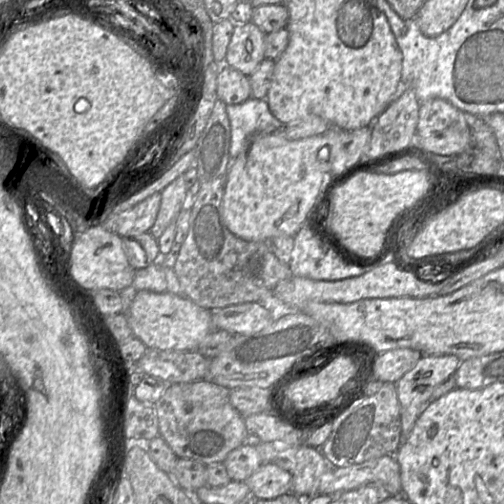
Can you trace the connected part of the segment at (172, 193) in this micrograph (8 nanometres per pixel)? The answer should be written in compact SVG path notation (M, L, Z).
M183 174L161 191L160 208L150 234L158 239L168 225L177 218L186 199L187 188Z

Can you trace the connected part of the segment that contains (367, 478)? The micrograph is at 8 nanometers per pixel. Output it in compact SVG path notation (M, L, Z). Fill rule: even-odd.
M394 455L330 468L319 478L316 495L349 491L368 483L381 484L391 496L402 496L400 465Z

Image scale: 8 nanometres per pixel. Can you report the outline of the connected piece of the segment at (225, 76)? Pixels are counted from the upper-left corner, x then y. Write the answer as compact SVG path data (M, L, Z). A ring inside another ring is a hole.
M222 66L217 76L217 98L227 105L236 105L248 100L251 95L249 76L230 66Z

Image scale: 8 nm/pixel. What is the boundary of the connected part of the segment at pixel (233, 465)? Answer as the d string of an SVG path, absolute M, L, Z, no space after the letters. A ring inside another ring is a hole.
M249 443L231 451L223 464L231 481L245 481L263 462L256 446Z

